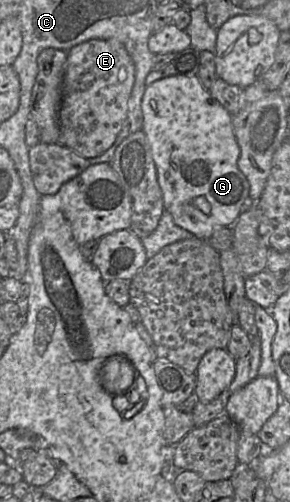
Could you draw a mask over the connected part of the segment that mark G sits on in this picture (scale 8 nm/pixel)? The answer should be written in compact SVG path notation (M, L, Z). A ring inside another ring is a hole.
M182 75L169 76L146 86L141 101L141 109L143 114L142 131L146 135L156 166L157 180L163 194L164 208L172 215L174 223L177 226L191 232L195 237L206 241L211 238L213 231L217 227L232 227L250 201L249 183L244 174L238 168L240 147L235 137L232 115L211 96L210 91L206 90L202 86L197 76L186 77Z

